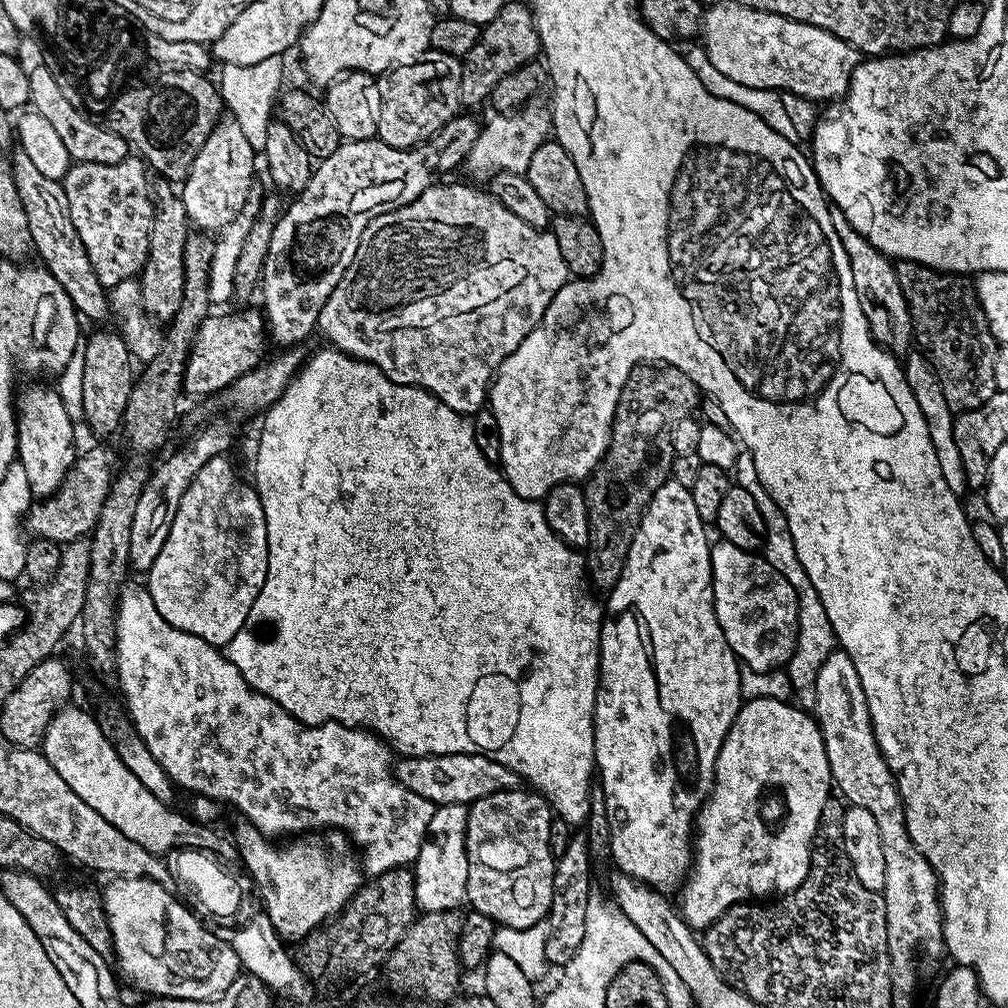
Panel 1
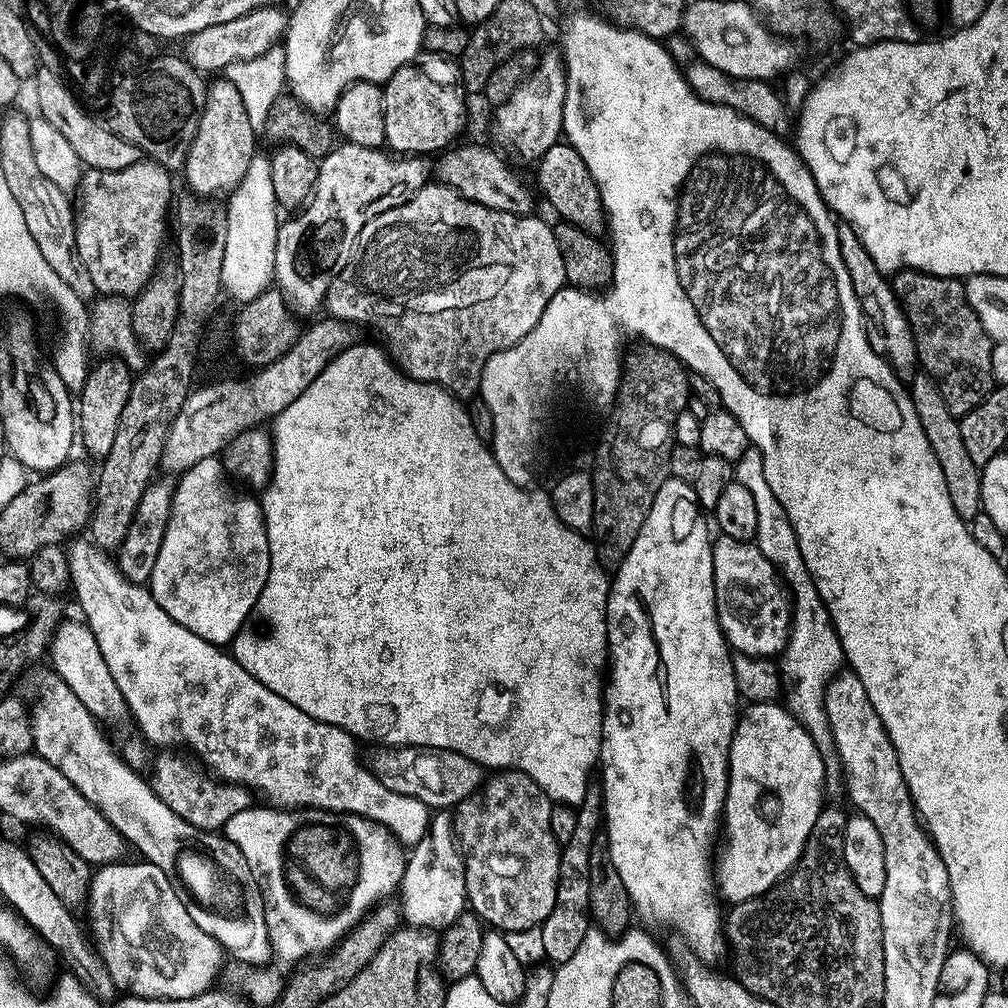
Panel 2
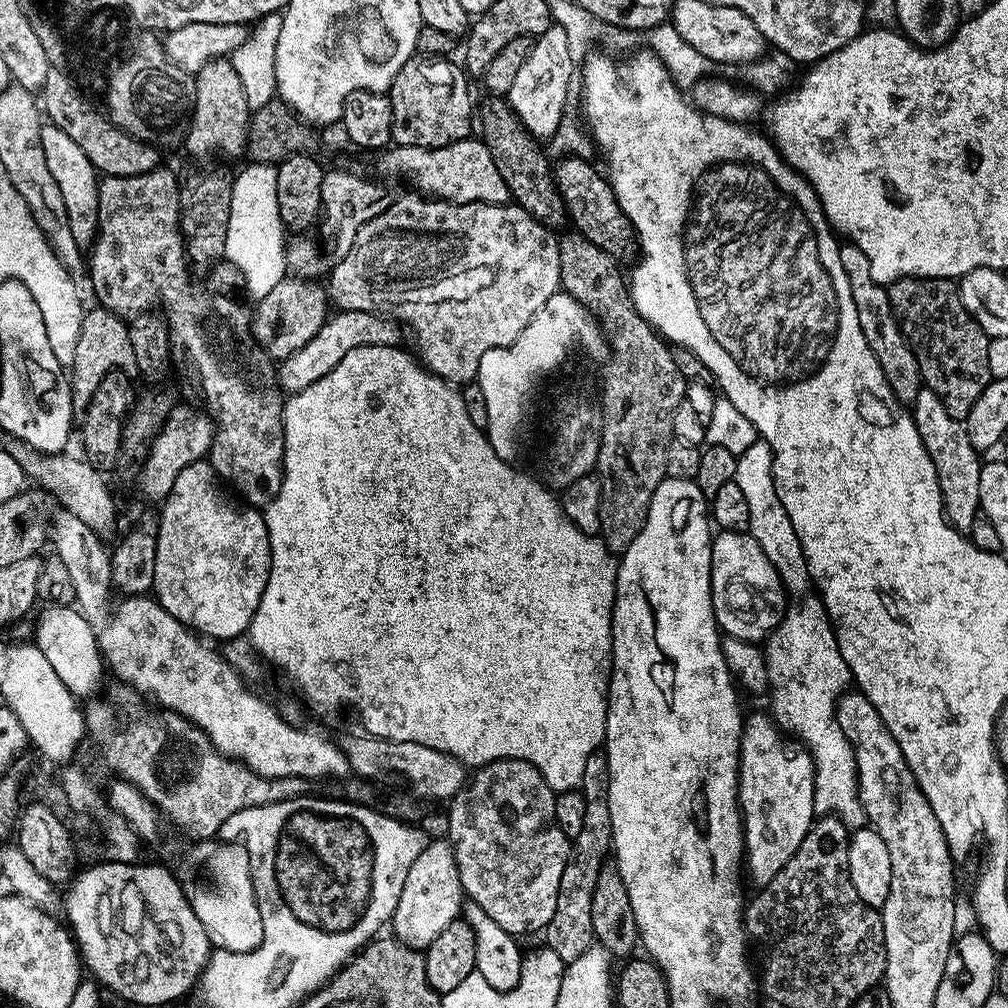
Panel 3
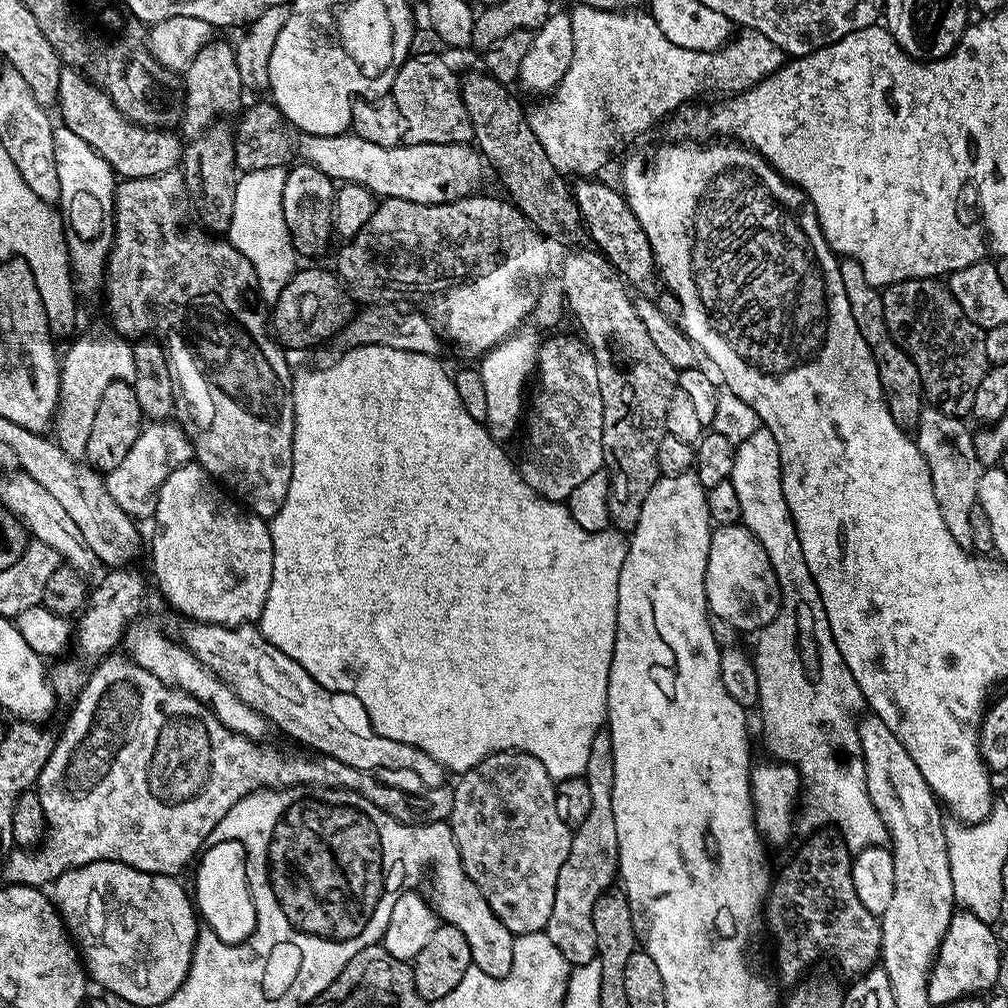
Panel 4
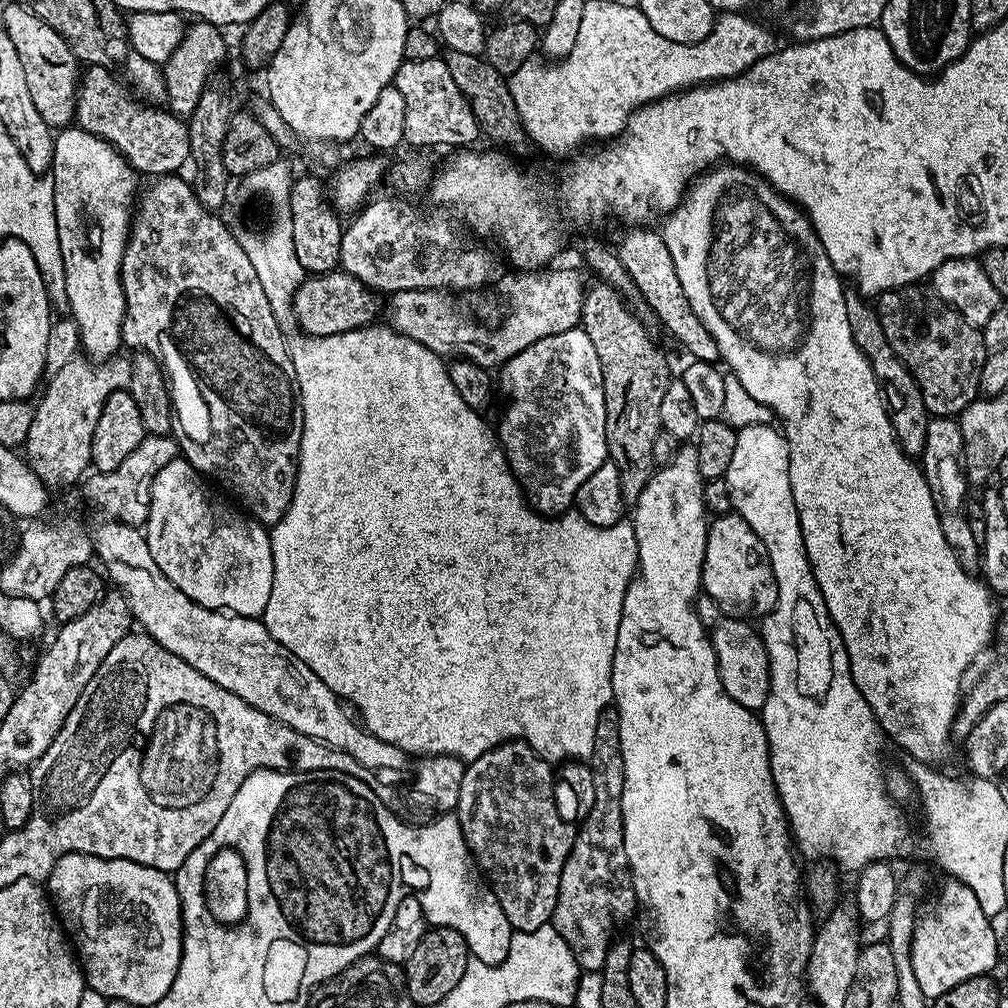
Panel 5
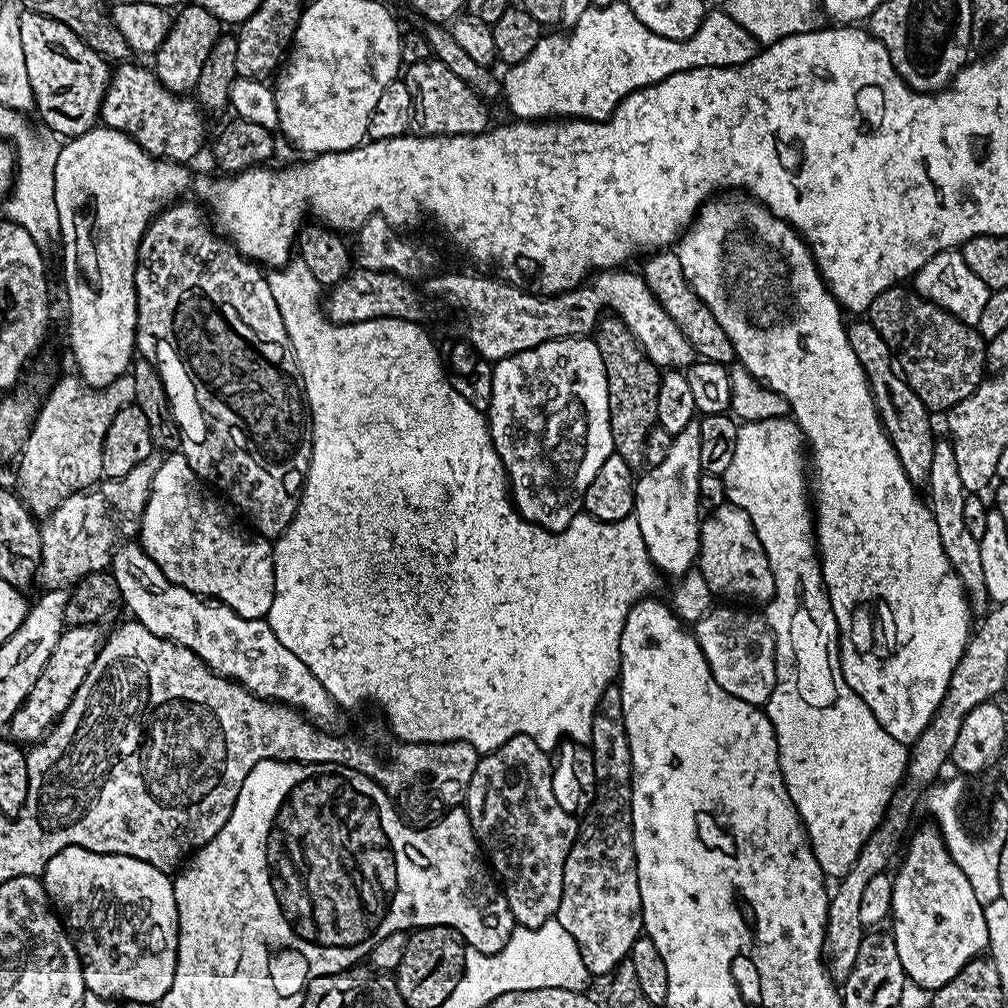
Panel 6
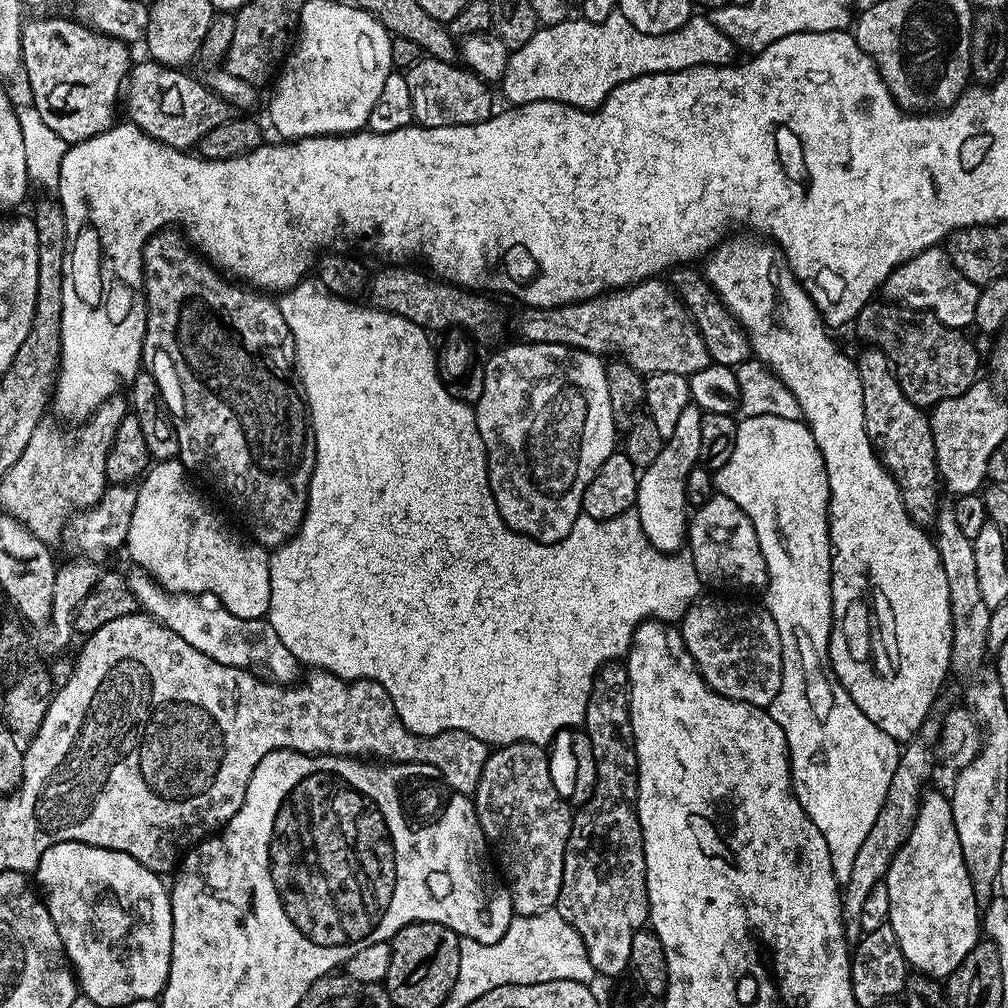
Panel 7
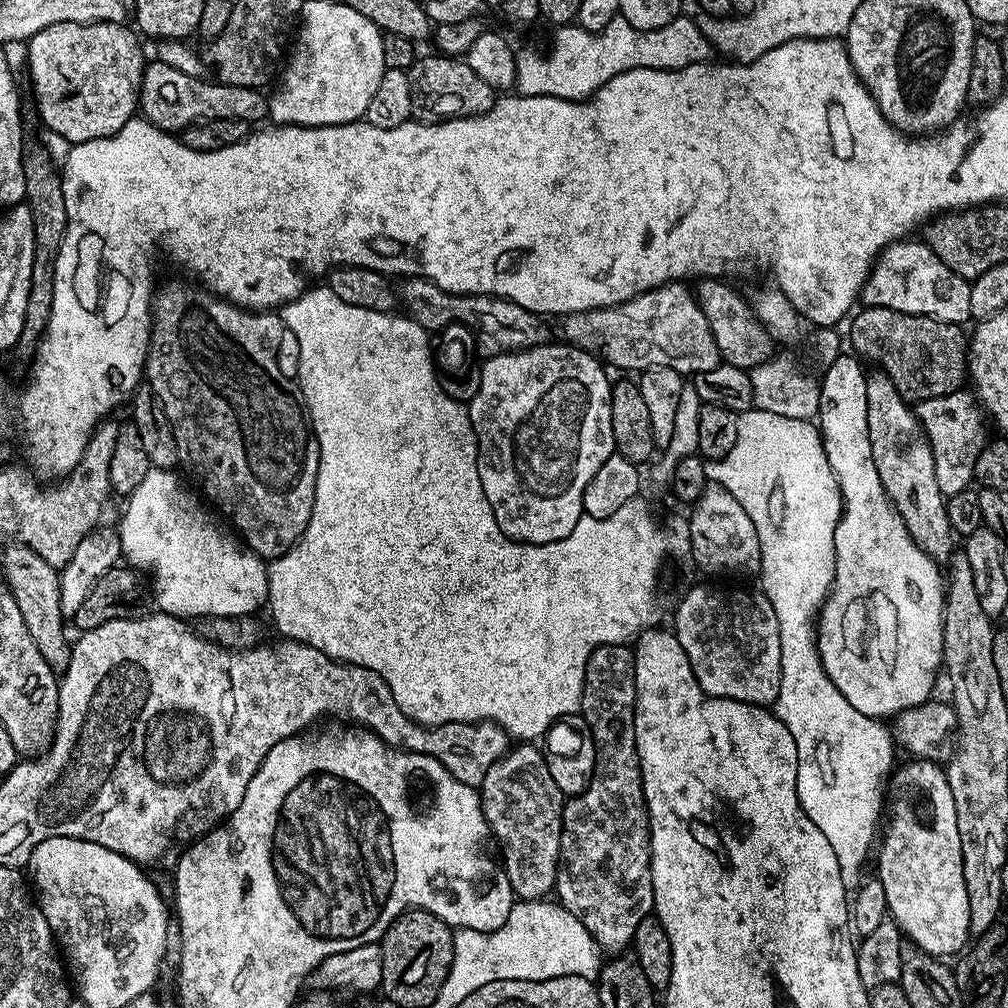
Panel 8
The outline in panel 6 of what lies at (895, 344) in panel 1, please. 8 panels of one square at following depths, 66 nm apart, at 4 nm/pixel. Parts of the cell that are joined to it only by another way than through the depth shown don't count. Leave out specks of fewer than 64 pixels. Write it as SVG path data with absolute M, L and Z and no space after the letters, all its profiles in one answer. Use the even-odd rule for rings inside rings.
M866 318L853 320L856 321L847 325L850 350L854 350L854 354L858 354L858 362L862 362L862 370L868 379L884 433L890 438L898 454L898 462L902 462L902 470L906 470L913 484L923 485L930 474L930 461L934 458L936 440L932 436L933 417L922 398L914 394L912 387L898 371L890 346L886 346L886 338L882 338L882 334L878 334L878 330L874 330L874 326Z

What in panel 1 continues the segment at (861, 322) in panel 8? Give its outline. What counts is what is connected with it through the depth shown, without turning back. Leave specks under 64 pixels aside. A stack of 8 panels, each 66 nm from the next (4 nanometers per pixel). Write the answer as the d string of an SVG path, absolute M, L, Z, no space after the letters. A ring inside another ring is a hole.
M897 260L895 266L898 286L902 286L910 310L915 343L938 374L946 402L956 414L982 406L996 392L994 358L998 345L976 297L975 283L967 275L939 272L913 260Z

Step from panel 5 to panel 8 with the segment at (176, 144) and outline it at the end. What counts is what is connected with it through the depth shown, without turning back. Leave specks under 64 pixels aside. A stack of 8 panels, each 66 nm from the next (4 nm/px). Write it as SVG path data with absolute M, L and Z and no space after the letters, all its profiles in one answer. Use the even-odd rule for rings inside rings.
M153 59L144 65L144 77L138 89L138 108L143 119L149 120L155 128L161 128L163 132L173 134L183 133L185 128L191 124L206 120L245 120L249 126L256 126L261 123L260 119L268 116L269 97L263 96L265 93L259 88L247 88L246 86L234 86L233 84L222 84L213 82L211 79L200 79L182 74L179 70L174 70L173 66L168 66L165 62Z

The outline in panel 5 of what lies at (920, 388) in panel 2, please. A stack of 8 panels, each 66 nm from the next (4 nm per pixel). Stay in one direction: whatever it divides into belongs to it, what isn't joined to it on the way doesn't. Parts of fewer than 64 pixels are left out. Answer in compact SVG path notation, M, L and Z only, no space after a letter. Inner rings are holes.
M934 416L929 419L926 426L926 446L918 457L918 463L930 486L930 494L934 498L938 522L942 522L942 534L946 534L946 542L950 542L958 562L967 572L979 573L982 568L982 545L974 540L967 522L965 503L970 496L970 485L964 474L962 430L953 417Z

